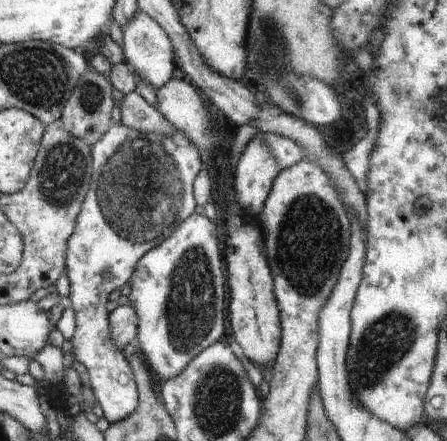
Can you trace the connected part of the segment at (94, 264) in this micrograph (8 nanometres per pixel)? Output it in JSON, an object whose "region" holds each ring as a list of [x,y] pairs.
{"region":[[[113,124],[104,137],[91,147],[93,170],[87,196],[77,217],[74,233],[68,240],[65,269],[70,281],[70,303],[75,313],[76,328],[71,339],[75,360],[88,370],[88,379],[96,404],[102,408],[104,417],[112,422],[120,422],[134,413],[138,405],[138,392],[135,379],[127,359],[118,350],[110,336],[110,312],[106,308],[111,292],[124,289],[132,279],[138,262],[152,248],[164,242],[172,232],[195,214],[197,206],[194,199],[194,180],[202,170],[202,161],[198,150],[188,136],[180,130],[172,129],[170,134],[144,134],[132,130],[124,124]]]}

